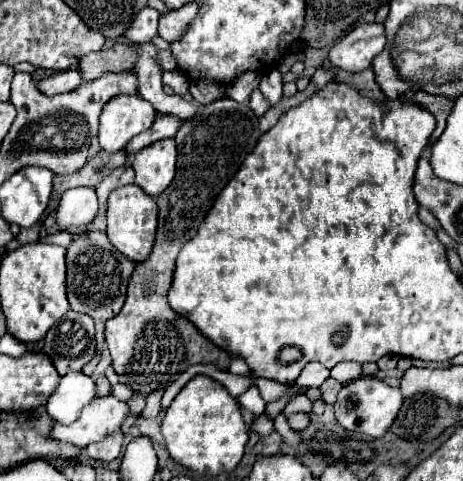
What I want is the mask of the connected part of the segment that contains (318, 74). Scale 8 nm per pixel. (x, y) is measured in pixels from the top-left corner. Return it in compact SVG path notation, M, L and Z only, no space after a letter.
M320 68L311 77L310 83L313 83L318 89L321 89L333 79L334 73L332 71Z

